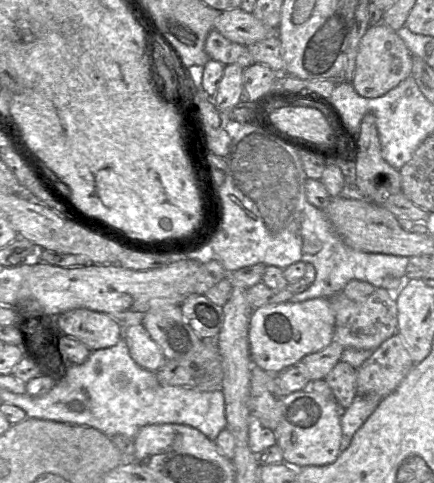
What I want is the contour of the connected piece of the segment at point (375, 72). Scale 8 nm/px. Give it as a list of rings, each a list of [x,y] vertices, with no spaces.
[[[384,23],[369,25],[361,40],[351,84],[363,97],[380,97],[411,75],[412,60],[411,52],[396,31]]]

